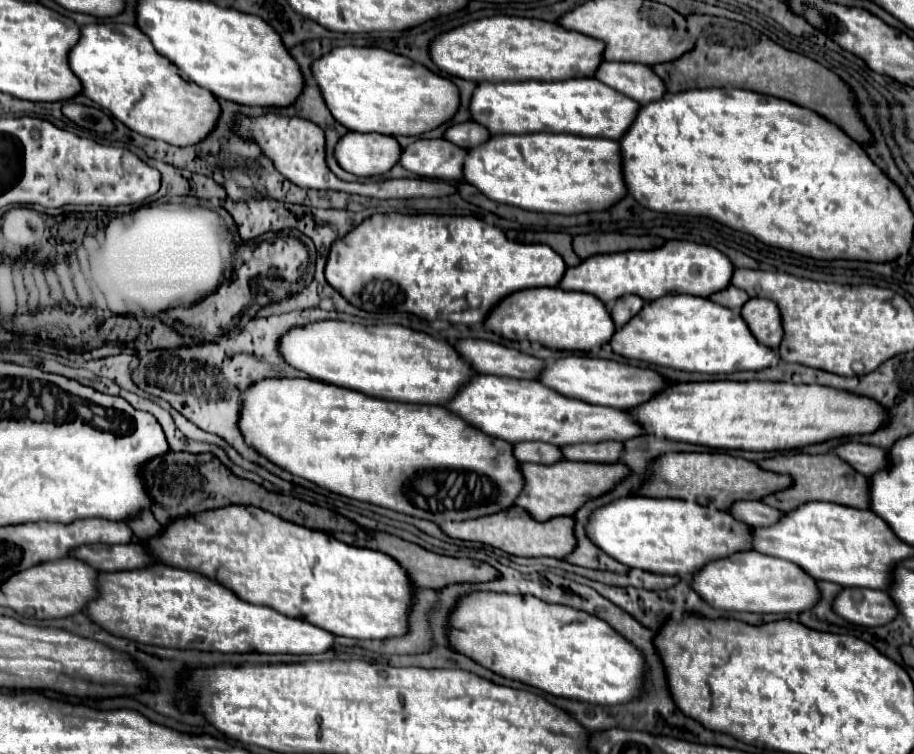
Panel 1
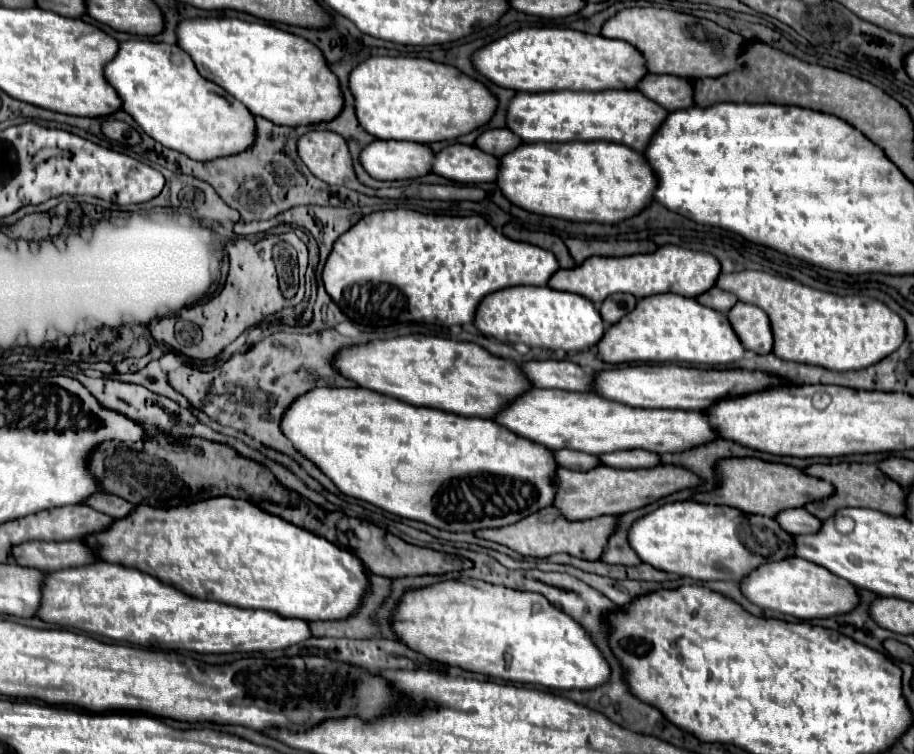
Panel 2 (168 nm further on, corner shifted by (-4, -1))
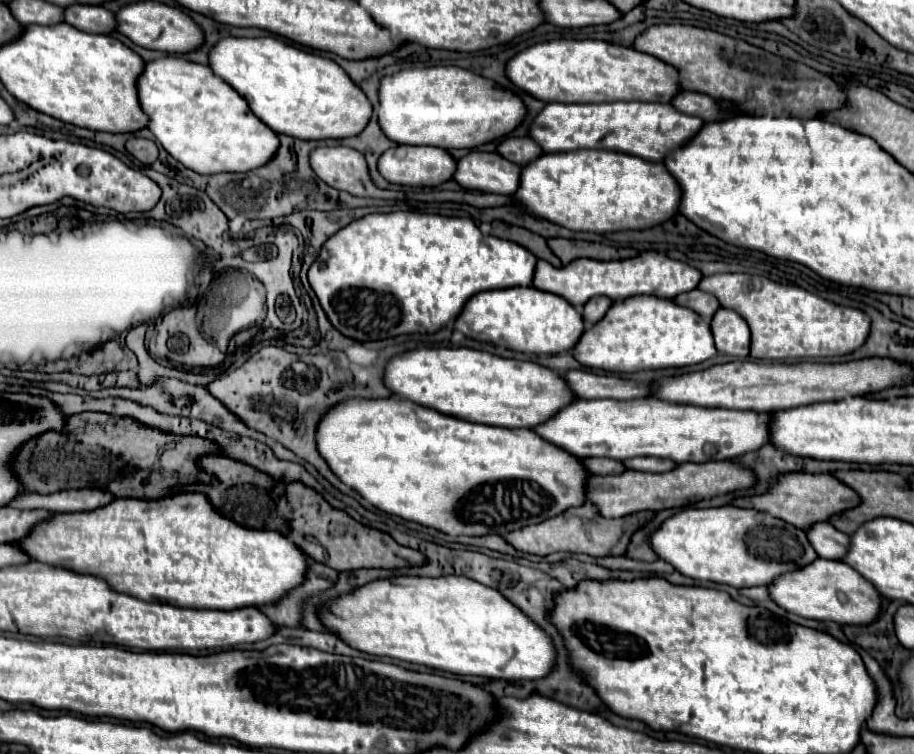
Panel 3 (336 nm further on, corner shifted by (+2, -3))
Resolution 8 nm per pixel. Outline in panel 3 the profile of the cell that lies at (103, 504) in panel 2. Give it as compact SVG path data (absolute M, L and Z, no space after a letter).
M65 490L51 496L41 494L23 494L15 498L9 506L13 508L47 508L53 512L91 512L101 506L113 502L113 494L105 494L103 490Z

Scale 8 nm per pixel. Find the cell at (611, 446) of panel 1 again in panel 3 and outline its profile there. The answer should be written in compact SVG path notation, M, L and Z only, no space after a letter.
M639 456L639 458L629 458L623 460L623 464L629 470L641 470L641 472L667 472L673 470L677 464L665 458L651 458L651 456Z

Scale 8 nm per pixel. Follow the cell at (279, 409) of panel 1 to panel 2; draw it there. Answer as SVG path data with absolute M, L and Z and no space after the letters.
M315 388L307 394L299 396L291 404L291 408L283 416L281 430L303 456L307 456L311 462L315 462L321 468L321 472L327 474L335 482L335 486L343 494L371 502L371 504L375 504L375 506L379 506L379 508L383 508L391 514L397 514L401 518L411 518L411 520L431 524L439 530L477 532L477 530L483 530L483 528L509 526L509 524L515 524L517 520L527 518L529 514L539 512L541 508L551 506L551 500L555 500L555 484L551 484L551 480L555 480L557 464L551 462L551 450L543 448L543 444L531 444L531 440L519 440L519 436L515 436L513 432L507 432L507 428L499 428L499 424L495 424L495 420L465 418L465 416L443 412L443 410L421 408L421 406L413 406L413 404L407 404L407 402L397 400L397 398L383 396L379 392L365 390L365 388Z

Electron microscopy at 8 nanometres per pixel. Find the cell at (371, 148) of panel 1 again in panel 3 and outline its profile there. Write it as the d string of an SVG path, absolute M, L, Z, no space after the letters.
M401 144L401 146L385 150L379 156L377 170L387 182L393 182L393 184L401 184L401 186L439 186L453 176L453 162L455 162L455 158L451 158L443 148Z

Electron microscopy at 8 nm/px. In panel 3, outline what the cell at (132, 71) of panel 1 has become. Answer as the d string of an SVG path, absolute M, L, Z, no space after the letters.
M163 56L157 60L149 60L143 66L143 72L137 76L137 92L139 104L147 114L147 128L159 140L159 144L183 166L189 166L201 174L219 174L219 172L245 172L261 166L261 162L269 160L269 154L277 150L275 132L265 126L247 106L247 102L221 78L217 78L207 66L195 64L181 56Z

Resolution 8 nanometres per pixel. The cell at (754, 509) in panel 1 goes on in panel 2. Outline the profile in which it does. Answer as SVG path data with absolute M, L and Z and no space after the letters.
M803 508L783 510L777 516L777 522L781 528L785 528L789 534L807 534L807 532L819 532L819 524L823 524L819 518L811 516Z

